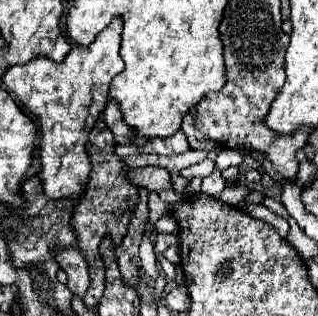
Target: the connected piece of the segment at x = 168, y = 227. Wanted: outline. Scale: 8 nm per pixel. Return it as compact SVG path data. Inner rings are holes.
M166 213L156 223L156 229L159 233L170 234L172 232L178 231L179 226L177 224L176 220L174 220L174 218L172 218L172 216L170 216L168 213Z

